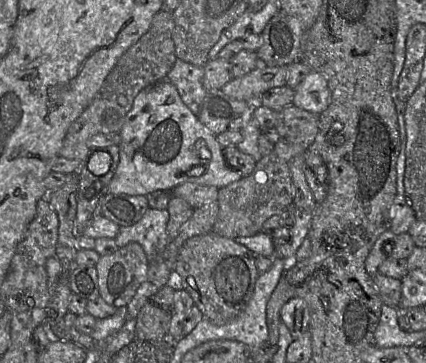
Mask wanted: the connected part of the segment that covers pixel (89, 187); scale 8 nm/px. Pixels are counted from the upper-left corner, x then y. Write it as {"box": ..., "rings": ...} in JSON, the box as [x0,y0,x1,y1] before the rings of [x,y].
{"box":[75,149,118,237],"rings":[[[89,149],[90,157],[95,153],[95,151],[104,151],[108,153],[111,159],[111,165],[107,173],[103,176],[96,177],[88,169],[88,164],[82,167],[82,162],[80,162],[80,168],[78,171],[78,192],[77,192],[77,213],[75,219],[75,237],[77,235],[83,235],[83,231],[89,224],[99,215],[101,215],[101,206],[103,203],[103,198],[107,195],[107,187],[113,178],[118,163],[115,163],[112,155],[107,150],[91,150]]]}

